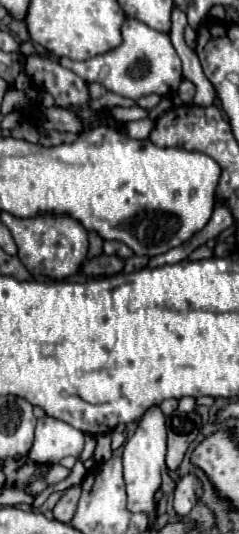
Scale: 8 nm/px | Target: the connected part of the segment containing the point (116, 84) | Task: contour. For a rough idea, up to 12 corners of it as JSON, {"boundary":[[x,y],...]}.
{"boundary":[[126,19],[116,49],[60,57],[86,83],[128,99],[182,83],[168,35]]}

